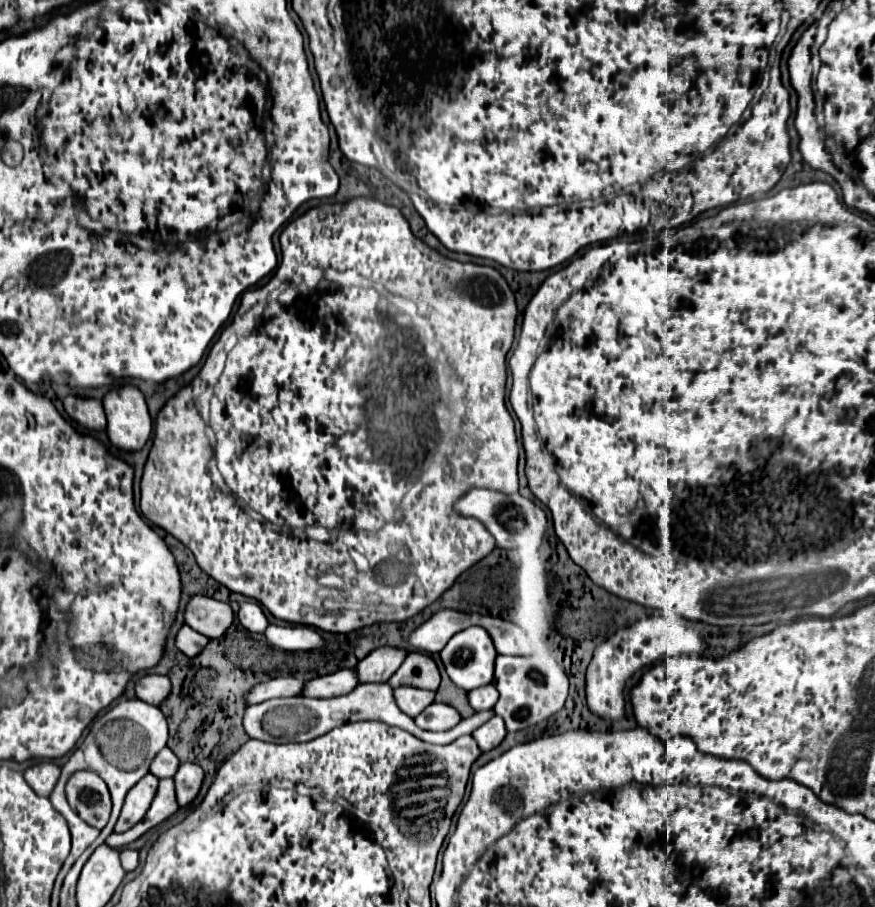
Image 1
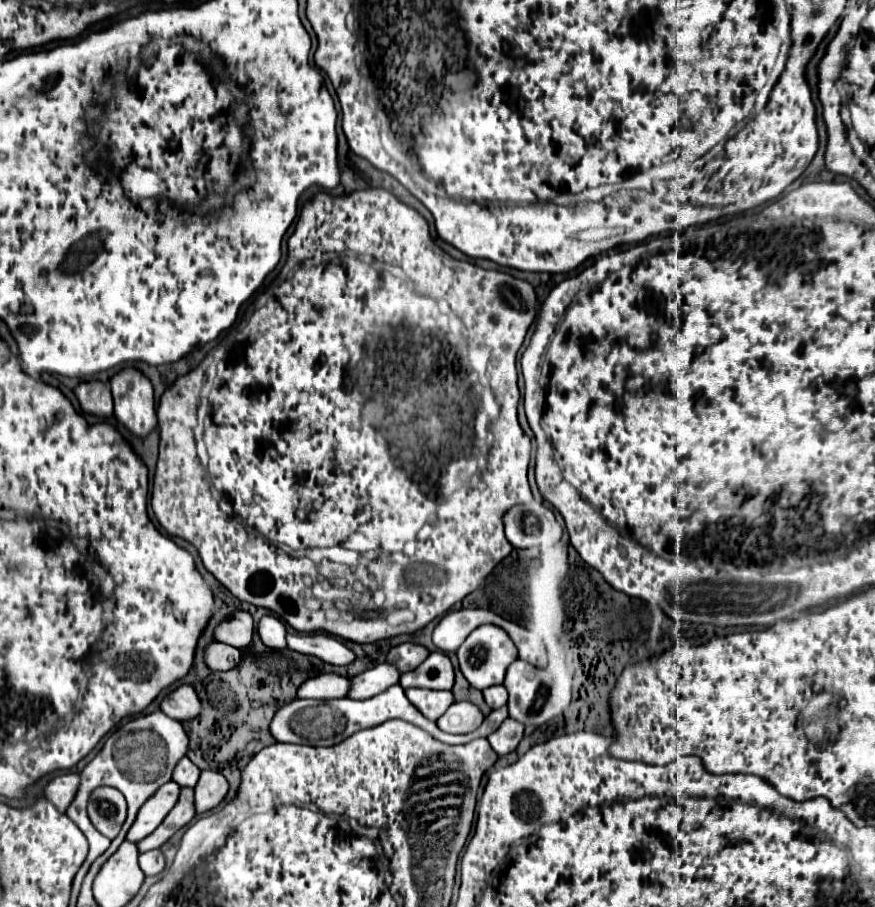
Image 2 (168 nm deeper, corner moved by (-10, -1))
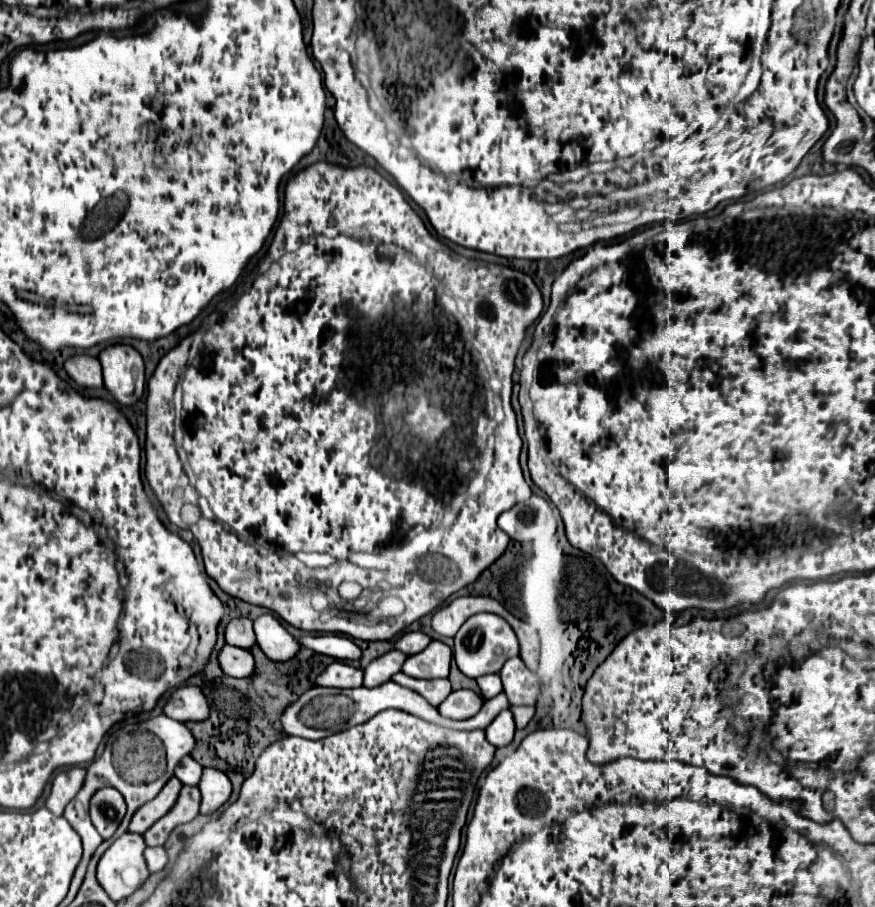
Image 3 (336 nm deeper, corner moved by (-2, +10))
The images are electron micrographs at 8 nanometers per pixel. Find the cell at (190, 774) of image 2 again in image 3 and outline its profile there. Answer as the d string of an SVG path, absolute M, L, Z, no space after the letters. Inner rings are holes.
M191 756L183 758L179 768L175 770L175 776L187 786L197 786L201 780L201 774L203 774L203 766L197 760L193 760Z

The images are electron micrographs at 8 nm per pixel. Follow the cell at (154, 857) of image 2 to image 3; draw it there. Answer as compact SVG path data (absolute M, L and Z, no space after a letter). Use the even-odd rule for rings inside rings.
M147 848L145 860L151 872L161 872L167 866L167 852L165 848Z

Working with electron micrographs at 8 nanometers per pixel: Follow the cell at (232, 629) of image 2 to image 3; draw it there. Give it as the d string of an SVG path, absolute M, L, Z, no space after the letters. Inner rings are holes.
M235 618L227 624L225 630L225 640L231 646L251 650L255 644L255 632L253 632L253 622L249 618Z

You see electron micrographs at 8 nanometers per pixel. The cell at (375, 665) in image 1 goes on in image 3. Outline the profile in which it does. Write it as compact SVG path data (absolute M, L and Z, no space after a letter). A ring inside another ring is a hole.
M407 632L407 634L401 636L401 640L397 640L395 648L405 652L407 656L411 656L411 654L417 654L417 652L425 650L429 646L429 642L431 642L431 638L423 632Z

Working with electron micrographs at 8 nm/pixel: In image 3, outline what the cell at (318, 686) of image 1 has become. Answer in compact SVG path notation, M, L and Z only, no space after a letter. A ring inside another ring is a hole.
M391 650L391 652L375 658L365 668L365 686L375 688L375 686L385 684L387 680L391 680L393 674L401 672L401 666L405 660L407 660L407 654L403 654L401 650Z

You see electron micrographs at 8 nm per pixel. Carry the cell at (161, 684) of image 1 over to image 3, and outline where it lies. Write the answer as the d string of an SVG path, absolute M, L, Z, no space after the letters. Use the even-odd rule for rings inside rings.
M181 686L165 704L165 714L177 722L201 722L209 718L209 704L197 686Z

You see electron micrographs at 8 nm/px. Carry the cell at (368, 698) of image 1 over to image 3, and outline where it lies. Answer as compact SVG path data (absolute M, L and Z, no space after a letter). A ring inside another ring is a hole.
M385 682L377 688L353 688L353 690L339 690L339 688L323 688L323 686L315 686L311 690L307 690L295 704L291 704L291 708L287 708L287 712L283 712L281 716L281 724L285 728L285 732L289 736L299 736L299 738L307 738L307 740L321 740L327 738L335 732L343 732L351 726L363 724L369 718L373 718L377 712L387 710L387 708L395 708L395 710L403 710L409 714L415 714L423 720L429 720L433 724L445 726L445 728L453 728L453 730L475 730L475 728L487 728L501 710L509 708L509 700L507 696L501 692L499 696L485 700L483 708L469 720L451 720L439 714L439 710L435 706L431 706L421 694L417 694L415 690L409 690L405 686L399 686L395 682Z

